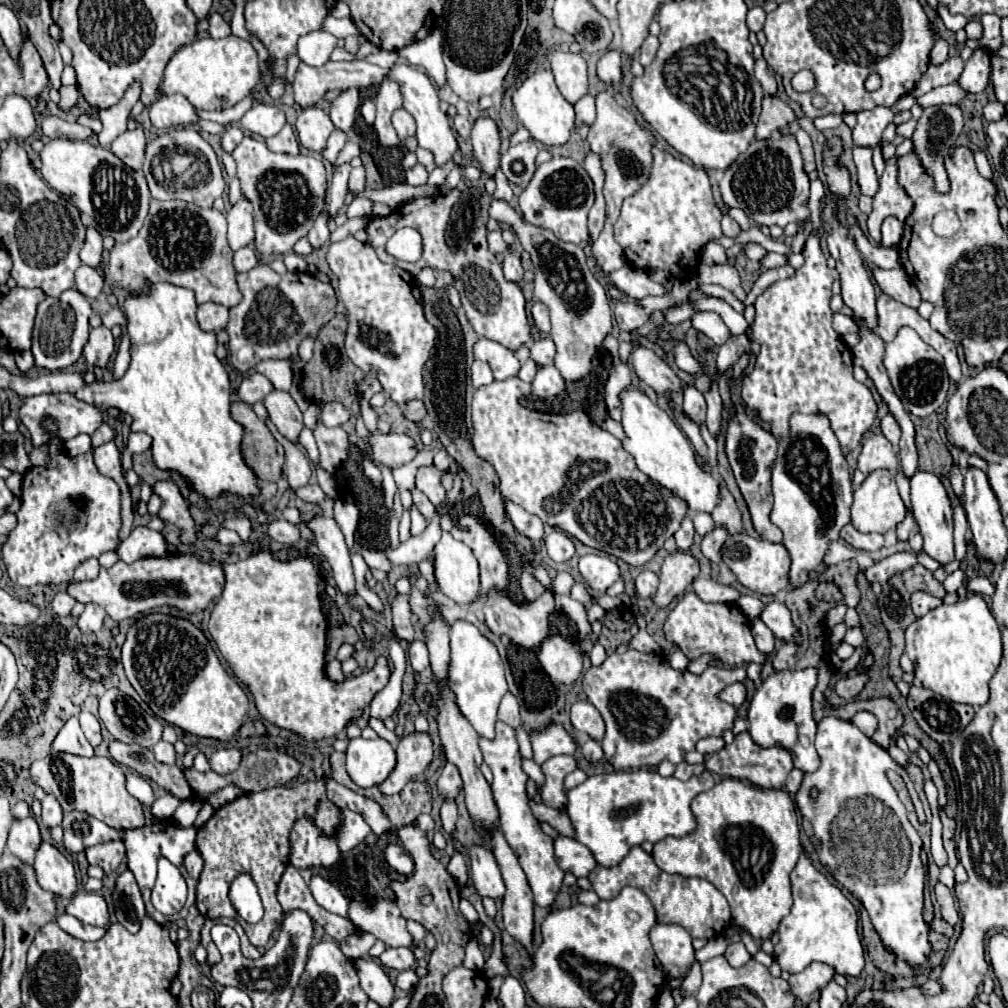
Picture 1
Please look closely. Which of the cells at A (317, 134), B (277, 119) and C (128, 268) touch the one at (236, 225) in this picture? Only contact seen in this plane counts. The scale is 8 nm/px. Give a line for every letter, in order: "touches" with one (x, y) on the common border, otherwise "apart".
A: apart
B: apart
C: touches (227, 233)

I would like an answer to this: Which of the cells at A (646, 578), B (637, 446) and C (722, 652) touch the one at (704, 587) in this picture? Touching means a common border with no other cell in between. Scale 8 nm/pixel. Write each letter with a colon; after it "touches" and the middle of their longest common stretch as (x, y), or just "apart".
A: apart
B: apart
C: touches (707, 601)

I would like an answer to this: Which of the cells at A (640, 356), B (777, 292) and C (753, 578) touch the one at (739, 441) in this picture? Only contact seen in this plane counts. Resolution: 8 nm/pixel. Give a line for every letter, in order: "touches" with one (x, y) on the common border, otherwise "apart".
A: apart
B: touches (773, 434)
C: touches (769, 541)

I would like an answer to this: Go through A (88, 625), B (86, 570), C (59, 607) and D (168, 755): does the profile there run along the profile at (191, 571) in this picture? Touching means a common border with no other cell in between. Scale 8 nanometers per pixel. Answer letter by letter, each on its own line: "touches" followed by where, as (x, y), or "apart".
A: touches (99, 605)
B: touches (87, 579)
C: touches (68, 594)
D: apart

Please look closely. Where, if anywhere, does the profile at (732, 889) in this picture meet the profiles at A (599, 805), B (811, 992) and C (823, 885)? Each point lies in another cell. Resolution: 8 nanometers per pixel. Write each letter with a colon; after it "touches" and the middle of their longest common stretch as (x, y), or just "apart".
A: touches (692, 815)
B: apart
C: touches (790, 889)

